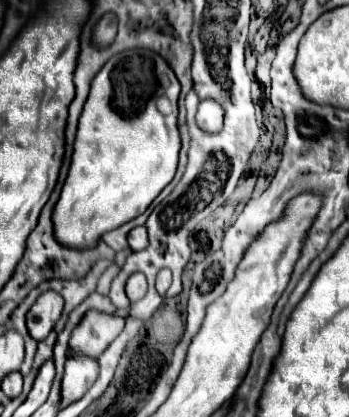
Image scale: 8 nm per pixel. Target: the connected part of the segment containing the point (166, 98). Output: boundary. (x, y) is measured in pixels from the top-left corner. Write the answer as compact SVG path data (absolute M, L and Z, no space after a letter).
M124 51L114 55L102 67L92 81L78 125L78 139L74 141L70 171L62 187L62 197L52 211L54 237L58 243L64 243L68 249L94 249L104 233L114 231L142 215L160 195L160 191L172 181L180 151L180 133L176 127L178 95L180 83L174 71L154 51Z

